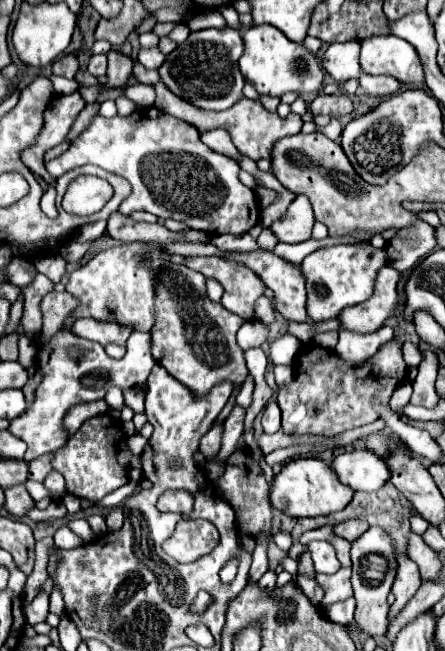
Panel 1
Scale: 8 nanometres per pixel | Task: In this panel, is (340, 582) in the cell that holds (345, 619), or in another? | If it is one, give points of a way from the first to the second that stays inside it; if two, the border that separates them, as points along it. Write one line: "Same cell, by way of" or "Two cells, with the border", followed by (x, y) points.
Two cells, with the border (325, 615), (326, 610), (328, 610), (329, 606), (331, 606), (332, 604), (340, 602), (343, 599), (348, 599), (349, 597), (353, 597)

